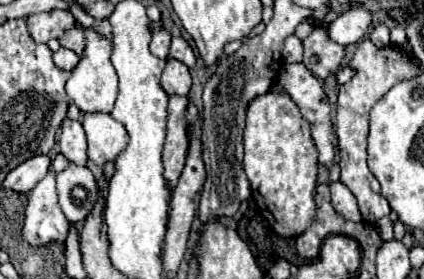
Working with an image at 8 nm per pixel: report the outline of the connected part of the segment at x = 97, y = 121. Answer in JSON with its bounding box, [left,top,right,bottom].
[83,112,127,166]

